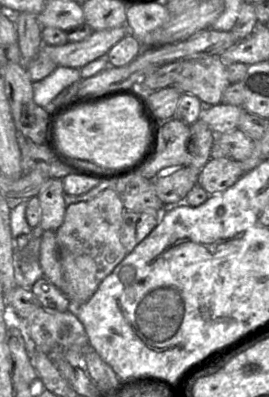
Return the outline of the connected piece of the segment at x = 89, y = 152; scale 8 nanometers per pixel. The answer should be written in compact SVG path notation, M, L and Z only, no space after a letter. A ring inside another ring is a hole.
M119 95L62 111L55 119L53 145L63 157L86 162L97 171L120 171L136 162L149 141L148 123L135 98Z

